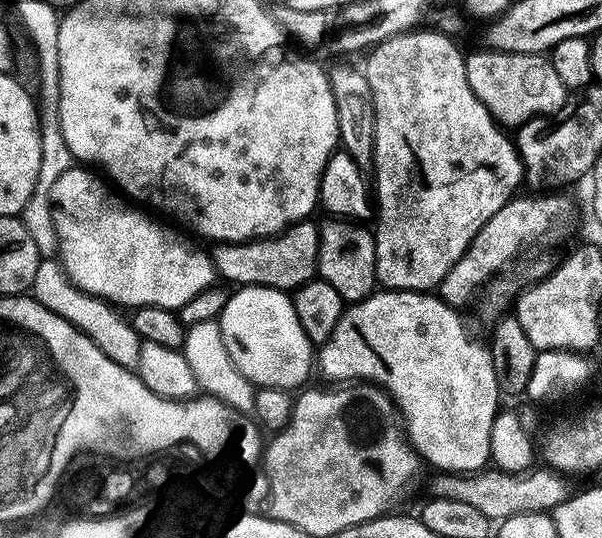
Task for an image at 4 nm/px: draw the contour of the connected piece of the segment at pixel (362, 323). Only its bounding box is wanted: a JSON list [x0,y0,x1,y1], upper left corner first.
[317,290,501,477]

